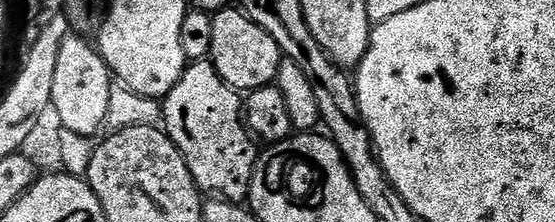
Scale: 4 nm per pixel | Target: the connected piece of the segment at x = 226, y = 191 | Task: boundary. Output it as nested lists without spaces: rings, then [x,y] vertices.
[[[209,59],[190,62],[179,81],[163,99],[163,130],[187,161],[187,169],[202,192],[226,201],[241,201],[248,196],[255,162],[254,140],[245,126],[243,99],[219,77]]]

